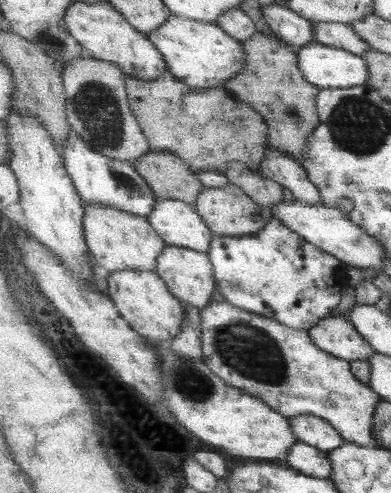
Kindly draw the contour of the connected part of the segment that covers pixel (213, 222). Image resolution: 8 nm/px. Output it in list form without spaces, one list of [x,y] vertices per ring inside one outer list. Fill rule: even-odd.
[[[233,183],[219,188],[204,188],[194,206],[200,217],[210,226],[212,233],[224,237],[256,234],[274,220],[272,206],[260,205],[259,202],[254,201],[247,193],[244,193],[240,186]]]

